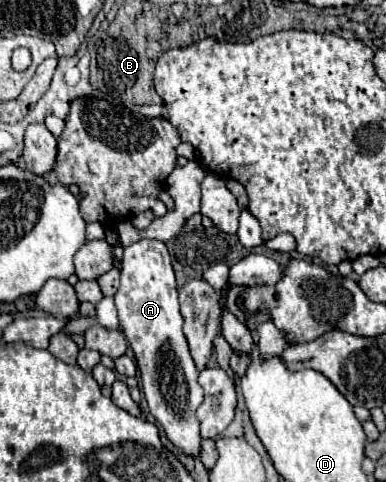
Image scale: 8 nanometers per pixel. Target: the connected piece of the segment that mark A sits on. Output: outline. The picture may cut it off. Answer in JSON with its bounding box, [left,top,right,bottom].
[114,239,204,455]

